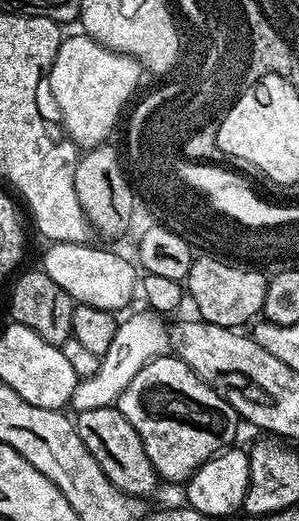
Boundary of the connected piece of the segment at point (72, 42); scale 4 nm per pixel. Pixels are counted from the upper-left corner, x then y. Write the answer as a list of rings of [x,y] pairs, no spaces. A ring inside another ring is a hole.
[[[77,33],[60,42],[58,55],[46,73],[46,89],[56,100],[60,121],[68,132],[67,140],[77,150],[87,151],[105,144],[139,81],[142,66],[125,54],[110,51],[85,33]]]

